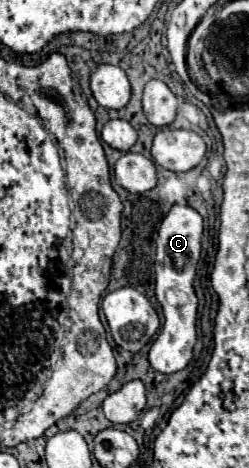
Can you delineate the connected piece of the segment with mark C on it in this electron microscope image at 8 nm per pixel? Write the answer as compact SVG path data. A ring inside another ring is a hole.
M174 205L164 217L158 241L156 241L156 299L162 305L164 327L156 337L148 359L150 365L160 373L182 371L190 359L196 343L196 315L198 315L198 297L192 287L196 277L196 265L200 259L200 241L202 241L202 217L190 205Z

